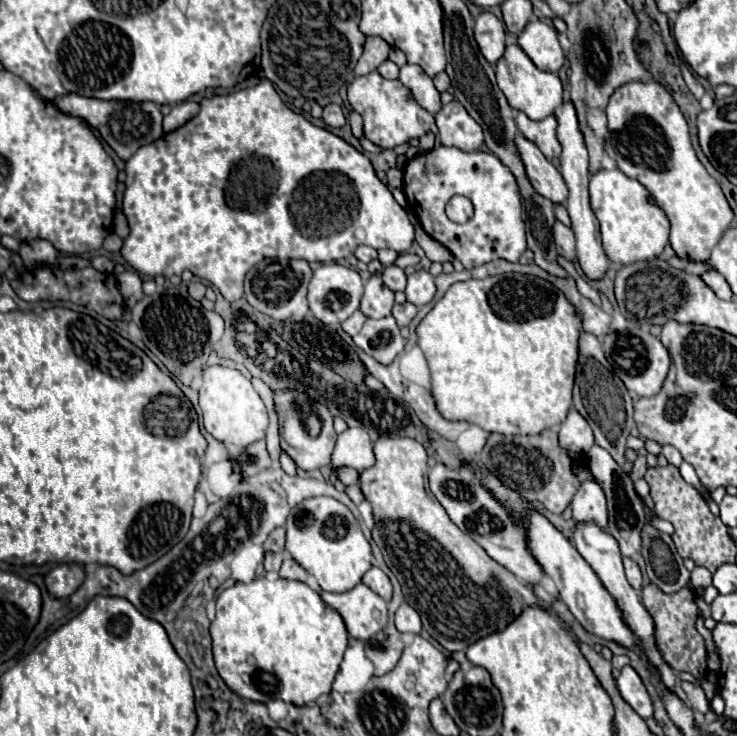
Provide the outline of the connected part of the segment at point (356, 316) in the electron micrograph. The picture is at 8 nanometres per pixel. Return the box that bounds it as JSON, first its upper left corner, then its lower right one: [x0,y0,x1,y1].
[342,310,366,336]

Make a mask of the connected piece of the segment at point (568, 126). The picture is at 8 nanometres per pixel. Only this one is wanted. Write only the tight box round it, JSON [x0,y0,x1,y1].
[556,102,610,280]

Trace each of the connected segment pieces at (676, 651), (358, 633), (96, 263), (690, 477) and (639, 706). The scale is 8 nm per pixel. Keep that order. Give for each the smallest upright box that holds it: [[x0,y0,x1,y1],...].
[[642,584,706,680],[320,584,386,640],[91,256,114,273],[679,462,708,497],[618,666,652,718]]

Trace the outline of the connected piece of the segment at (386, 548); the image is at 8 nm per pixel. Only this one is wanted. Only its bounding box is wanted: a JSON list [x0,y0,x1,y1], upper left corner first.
[360,438,550,650]

